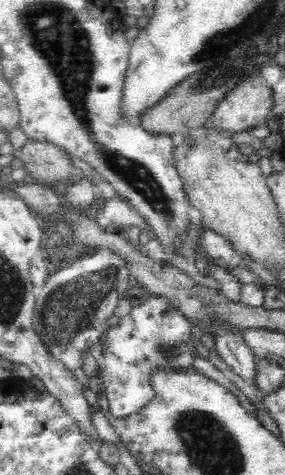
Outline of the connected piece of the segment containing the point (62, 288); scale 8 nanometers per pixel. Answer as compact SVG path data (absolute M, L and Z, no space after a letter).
M101 247L90 256L83 256L70 266L52 272L44 287L37 290L32 312L32 327L52 357L62 361L66 369L80 373L82 352L91 346L98 354L100 335L110 326L107 320L116 310L116 302L130 284L128 263L110 247Z

